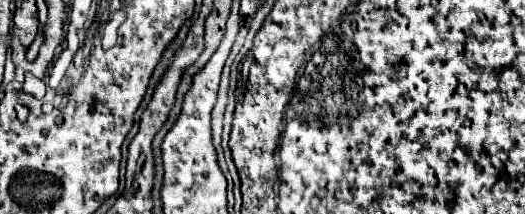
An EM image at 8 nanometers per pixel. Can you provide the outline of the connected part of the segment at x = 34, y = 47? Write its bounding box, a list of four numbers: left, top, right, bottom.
[26,27,44,62]

